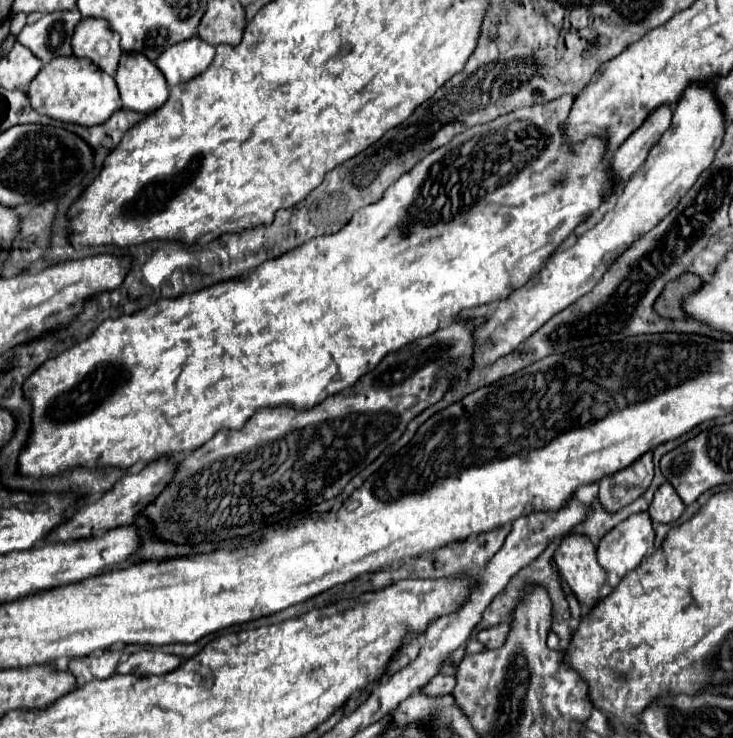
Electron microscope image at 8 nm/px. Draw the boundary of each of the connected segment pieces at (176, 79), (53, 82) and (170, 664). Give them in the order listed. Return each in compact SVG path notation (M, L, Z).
M194 37L176 43L174 47L168 47L156 59L156 65L164 73L168 85L174 87L206 71L212 59L214 59L214 47L208 45L204 39Z
M74 55L58 57L46 63L30 83L28 97L38 113L76 125L100 125L120 105L120 95L114 79L100 67L94 67L90 59L78 59Z
M136 651L124 663L118 665L118 673L138 673L138 675L162 675L180 667L182 659L178 655L166 655L160 651Z

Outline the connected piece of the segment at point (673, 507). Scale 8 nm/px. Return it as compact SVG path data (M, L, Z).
M664 483L654 493L654 501L652 501L648 513L654 523L674 523L684 513L684 509L686 509L686 505L682 503L682 499L674 491L674 487L670 487L670 483Z

